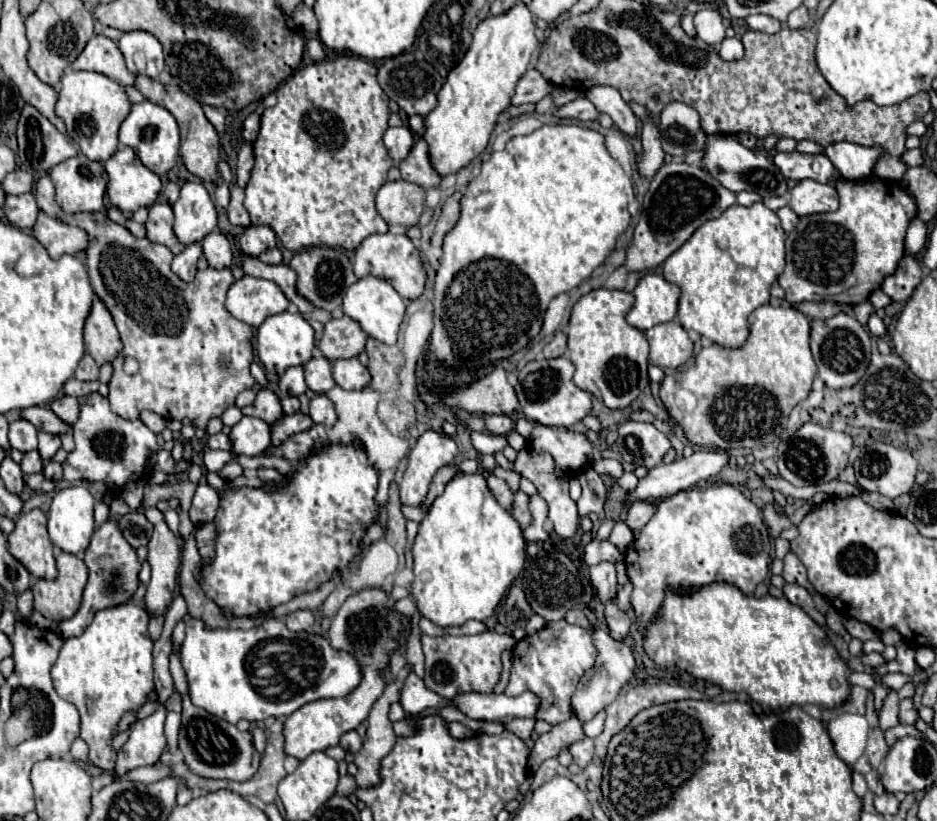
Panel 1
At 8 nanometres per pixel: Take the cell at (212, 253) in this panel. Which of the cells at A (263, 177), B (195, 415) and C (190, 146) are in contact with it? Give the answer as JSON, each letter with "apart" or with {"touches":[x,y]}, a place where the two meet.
{"A":"apart","B":{"touches":[219,269]},"C":"apart"}

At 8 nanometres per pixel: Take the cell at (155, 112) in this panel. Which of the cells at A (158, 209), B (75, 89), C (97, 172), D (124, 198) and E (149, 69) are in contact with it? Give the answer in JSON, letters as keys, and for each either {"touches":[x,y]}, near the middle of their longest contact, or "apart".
{"A":"apart","B":{"touches":[121,124]},"C":"apart","D":{"touches":[140,159]},"E":"apart"}

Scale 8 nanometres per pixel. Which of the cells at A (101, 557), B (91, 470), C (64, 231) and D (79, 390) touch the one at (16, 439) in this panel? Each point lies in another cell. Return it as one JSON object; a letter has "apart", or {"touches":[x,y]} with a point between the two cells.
{"A":"apart","B":"apart","C":"apart","D":"apart"}

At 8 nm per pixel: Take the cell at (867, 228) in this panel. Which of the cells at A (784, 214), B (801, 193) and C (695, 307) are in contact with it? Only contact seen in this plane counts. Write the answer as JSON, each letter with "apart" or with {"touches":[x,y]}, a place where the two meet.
{"A":{"touches":[795,226]},"B":{"touches":[826,212]},"C":{"touches":[784,257]}}

